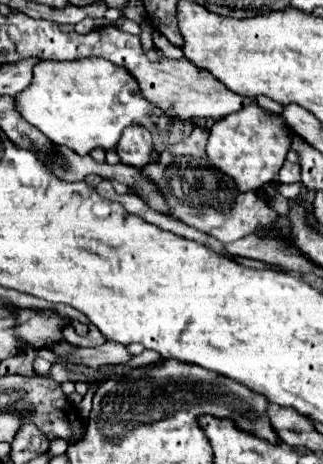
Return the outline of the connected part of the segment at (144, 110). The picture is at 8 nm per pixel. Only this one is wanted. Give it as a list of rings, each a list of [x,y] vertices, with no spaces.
[[[82,58],[74,62],[40,60],[34,66],[32,84],[16,96],[18,112],[36,126],[52,144],[66,146],[72,152],[86,156],[94,148],[116,148],[122,130],[128,126],[142,126],[148,132],[168,132],[174,118],[152,106],[142,94],[140,86],[128,70],[112,66],[104,58]]]

